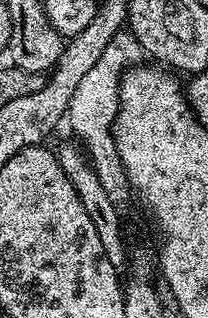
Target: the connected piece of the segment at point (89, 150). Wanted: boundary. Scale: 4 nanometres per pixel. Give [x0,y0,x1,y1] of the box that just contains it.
[67,29,145,213]

